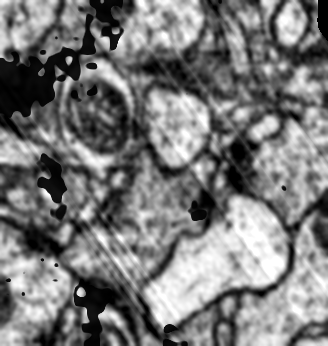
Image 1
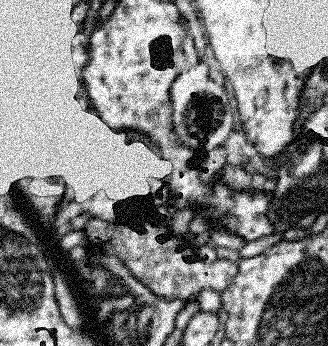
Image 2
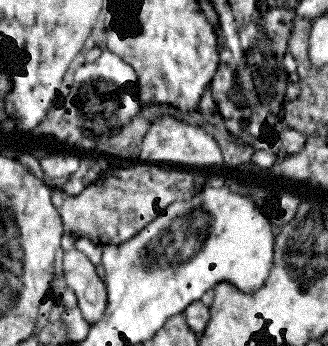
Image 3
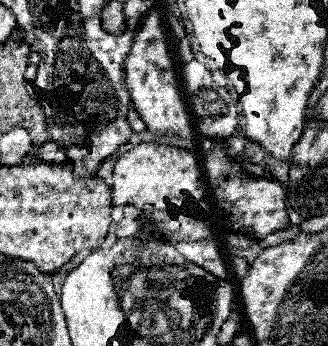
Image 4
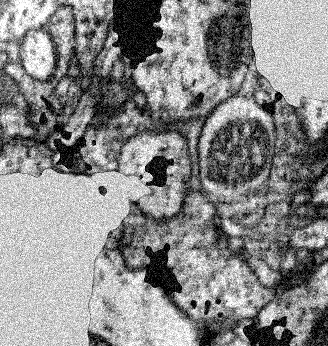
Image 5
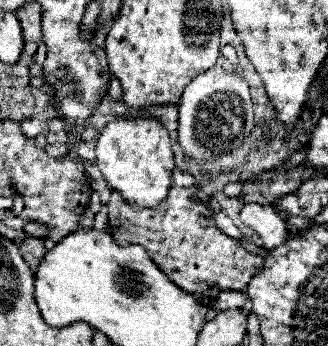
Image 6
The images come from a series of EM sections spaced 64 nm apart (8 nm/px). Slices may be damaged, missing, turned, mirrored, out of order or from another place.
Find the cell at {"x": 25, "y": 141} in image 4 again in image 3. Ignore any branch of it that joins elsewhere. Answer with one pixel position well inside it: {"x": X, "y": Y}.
{"x": 291, "y": 143}

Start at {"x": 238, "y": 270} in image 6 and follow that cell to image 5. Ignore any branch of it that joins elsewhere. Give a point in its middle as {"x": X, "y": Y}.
{"x": 216, "y": 289}

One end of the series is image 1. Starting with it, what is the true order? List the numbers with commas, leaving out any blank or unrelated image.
1, 5, 6, 3, 2, 4

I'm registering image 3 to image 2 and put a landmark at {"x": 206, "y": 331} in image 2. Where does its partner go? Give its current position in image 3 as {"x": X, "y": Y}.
{"x": 73, "y": 267}

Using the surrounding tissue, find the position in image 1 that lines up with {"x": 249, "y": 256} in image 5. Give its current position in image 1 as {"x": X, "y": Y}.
{"x": 79, "y": 214}

